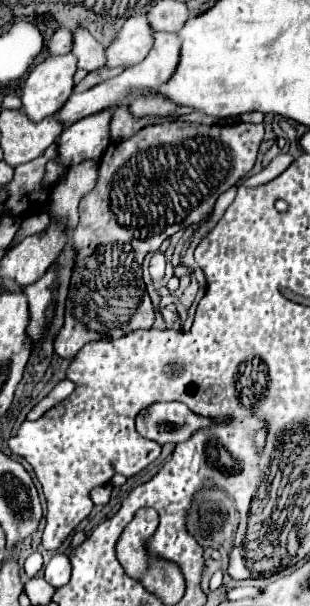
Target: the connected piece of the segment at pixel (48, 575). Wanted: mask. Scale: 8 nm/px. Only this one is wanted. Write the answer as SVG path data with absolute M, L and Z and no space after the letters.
M56 554L44 568L44 578L54 588L64 586L70 580L70 560L66 554Z

